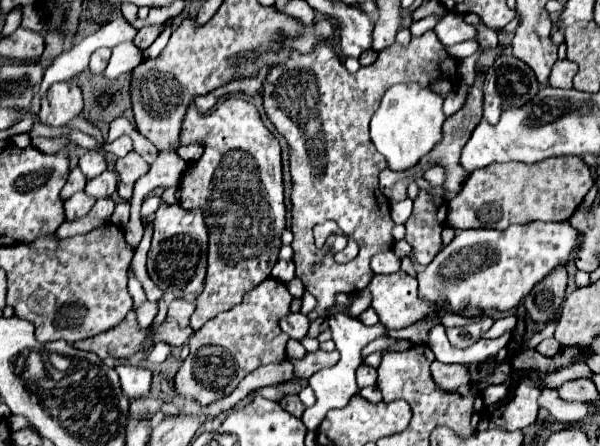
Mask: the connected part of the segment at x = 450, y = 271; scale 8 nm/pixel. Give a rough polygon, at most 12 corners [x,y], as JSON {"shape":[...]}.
{"shape":[[569,222],[459,230],[419,296],[507,312],[577,248]]}

